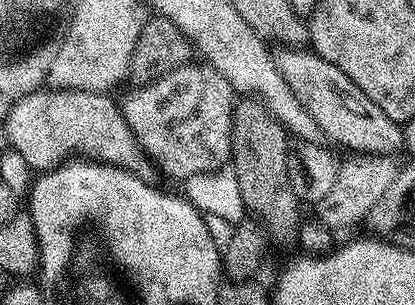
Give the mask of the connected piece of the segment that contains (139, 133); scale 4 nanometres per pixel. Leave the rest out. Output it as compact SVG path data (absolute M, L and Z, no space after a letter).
M188 63L179 69L170 69L154 81L136 84L136 89L129 90L119 101L119 110L123 113L125 123L129 125L129 131L133 131L147 160L167 177L186 179L202 173L214 173L224 168L231 159L233 90L229 82L209 64L195 64Z

